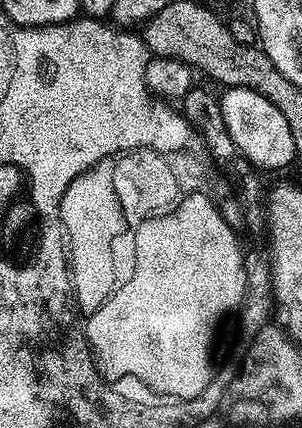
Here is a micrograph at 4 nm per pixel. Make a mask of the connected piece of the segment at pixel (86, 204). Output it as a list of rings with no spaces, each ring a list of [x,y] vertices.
[[[103,162],[96,170],[88,168],[75,174],[67,181],[58,216],[68,243],[68,257],[74,264],[114,262],[120,233],[120,192],[115,188],[116,182],[111,177],[108,162]]]

